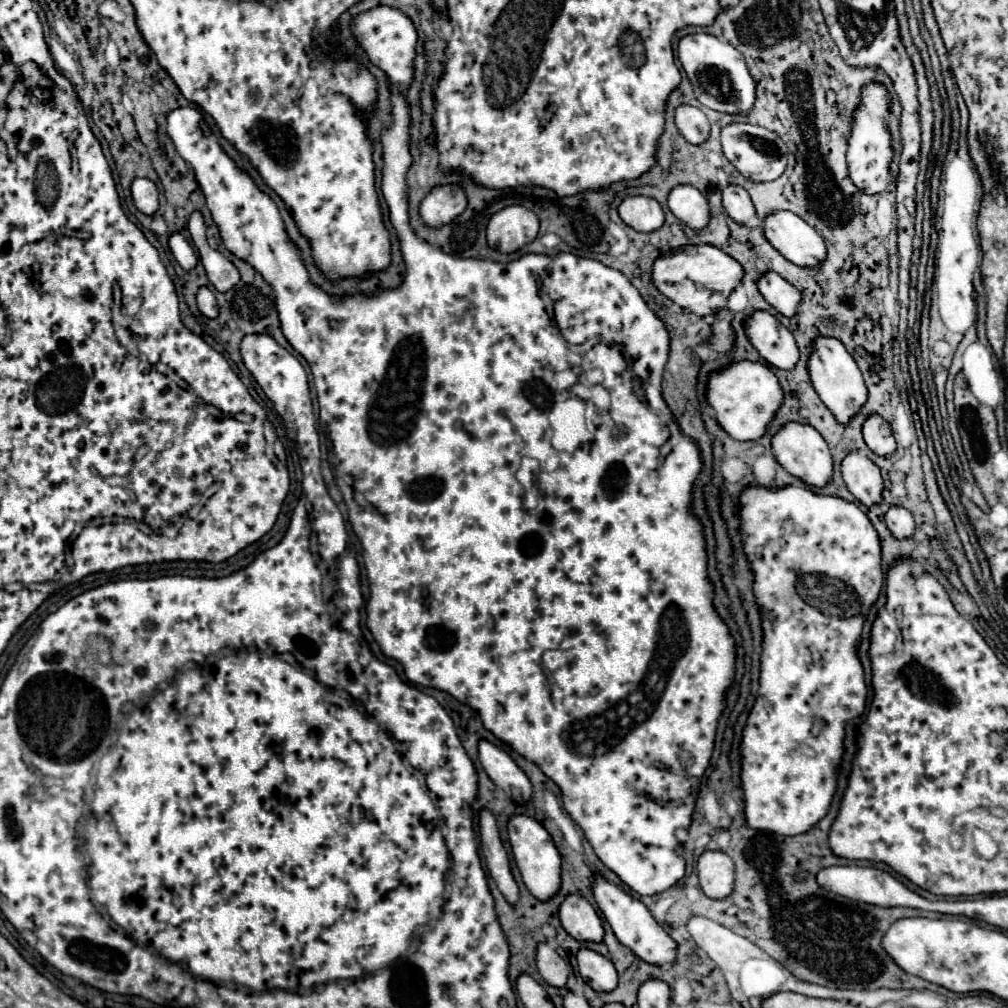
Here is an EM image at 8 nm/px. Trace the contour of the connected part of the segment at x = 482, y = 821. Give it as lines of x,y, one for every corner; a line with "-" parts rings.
489,809
479,811
479,833
481,833
481,851
487,861
487,869
491,877
495,879
499,891
505,895
505,899
513,905
519,899
517,883
509,871
509,859
507,851
499,839
495,815

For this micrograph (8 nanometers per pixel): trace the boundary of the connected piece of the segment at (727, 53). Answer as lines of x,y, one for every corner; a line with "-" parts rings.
707,33
685,35
679,39
679,61
693,85
695,97
705,107
721,113
745,113
751,109
755,101
755,83
743,55
729,45
729,41
721,41
719,37

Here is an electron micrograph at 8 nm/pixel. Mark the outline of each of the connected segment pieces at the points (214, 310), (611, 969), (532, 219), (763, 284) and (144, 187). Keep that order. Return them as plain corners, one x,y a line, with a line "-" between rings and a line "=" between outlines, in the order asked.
201,287
201,289
199,289
199,293
197,293
197,307
199,307
199,311
201,311
205,317
209,317
209,319
217,317
217,313
219,313
215,295
213,295
207,287
=
591,949
577,951
577,969
581,977
595,989
595,991
613,991
617,987
617,971
615,965
=
511,205
489,219
487,243
501,253
513,253
531,243
537,237
537,231
539,217
521,205
=
767,271
757,279
759,293
765,297
765,301
775,307
781,315
793,317
797,313
797,305
801,301
801,293
789,285
781,275
=
135,179
131,185
131,193
133,193
133,201
135,207
145,213
145,215
155,215
159,209
159,193
153,181
149,179

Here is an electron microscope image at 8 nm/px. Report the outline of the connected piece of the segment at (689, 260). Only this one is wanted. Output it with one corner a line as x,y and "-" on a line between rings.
687,245
660,254
653,263
653,285
683,309
697,315
707,315
725,309
727,297
741,281
743,267
725,251
713,245

